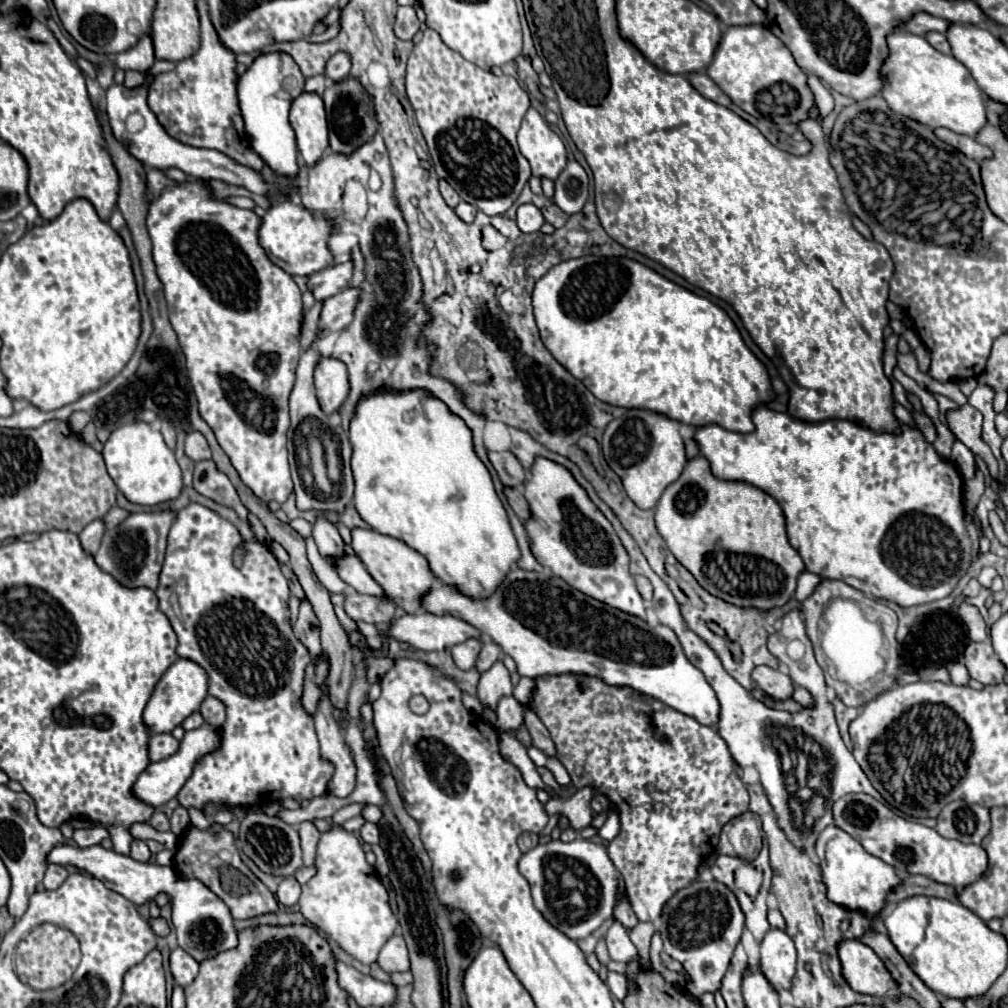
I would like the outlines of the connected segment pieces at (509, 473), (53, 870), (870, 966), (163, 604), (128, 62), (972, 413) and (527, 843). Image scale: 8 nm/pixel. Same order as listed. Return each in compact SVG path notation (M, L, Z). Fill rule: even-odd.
M489 451L489 459L491 459L499 479L503 481L503 485L517 487L517 485L525 483L525 479L527 479L525 469L523 469L523 465L519 463L519 459L513 453L509 453L509 451L505 451L505 453L491 453Z
M49 865L45 879L43 879L43 887L45 889L57 889L65 879L67 879L67 869L63 865Z
M843 941L839 945L839 957L843 965L843 975L851 989L875 995L875 997L893 997L897 999L897 985L893 985L893 977L885 969L883 961L861 941Z
M189 503L187 507L183 507L177 513L177 517L175 517L175 521L171 525L169 537L167 537L167 555L165 555L165 563L163 563L161 577L159 577L159 587L157 587L158 607L169 617L173 629L177 633L177 639L179 639L177 655L199 663L207 671L207 675L209 675L209 695L221 699L225 703L225 707L227 707L227 719L221 725L221 747L215 753L203 757L197 763L193 775L187 779L187 783L179 791L179 803L185 809L197 807L199 811L203 811L207 805L217 805L217 807L221 807L221 805L249 807L249 805L265 805L269 801L279 801L279 799L285 799L285 797L293 797L293 799L301 801L301 799L313 799L313 797L319 797L319 795L327 793L327 783L329 783L329 779L333 775L333 767L331 767L331 763L321 761L319 741L317 741L317 733L315 733L315 727L313 727L313 717L309 717L303 711L303 705L301 705L303 669L309 663L309 651L299 643L299 639L291 631L291 625L289 625L289 605L287 605L289 603L289 595L291 595L289 583L287 583L285 575L281 573L281 567L279 567L277 559L267 549L267 545L263 545L259 541L243 541L241 533L237 531L237 527L231 521L223 519L213 509L207 509L207 507L199 505L199 503ZM239 545L243 545L245 557L243 557L243 565L235 567L233 565L233 553L235 553L235 549Z
M151 33L143 35L135 47L117 55L117 67L121 67L121 69L147 71L153 65L153 61L155 61L155 51L153 51Z
M968 403L959 407L957 411L947 413L947 425L951 433L955 433L955 437L963 445L967 445L967 448L973 451L973 455L979 455L987 463L990 475L996 479L999 476L998 462L995 461L989 445L981 439L981 423L981 413Z
M521 833L521 837L517 839L517 843L519 843L521 851L525 853L525 851L533 849L533 847L539 843L539 835L537 835L537 833Z

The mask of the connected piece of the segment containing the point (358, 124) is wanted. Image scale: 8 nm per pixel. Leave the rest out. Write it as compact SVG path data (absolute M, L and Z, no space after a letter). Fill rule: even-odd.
M347 77L341 83L329 83L323 93L323 101L327 111L327 121L329 121L329 143L333 151L351 153L359 145L373 139L377 131L377 121L373 117L373 101L355 79Z

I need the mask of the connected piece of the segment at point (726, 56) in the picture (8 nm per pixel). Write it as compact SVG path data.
M731 25L725 29L715 51L707 75L723 89L723 93L745 113L763 117L779 125L795 125L807 119L807 109L813 105L813 93L807 77L793 61L785 45L765 29L765 25Z

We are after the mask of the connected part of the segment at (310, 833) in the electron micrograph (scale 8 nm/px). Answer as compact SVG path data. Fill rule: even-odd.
M303 821L299 825L299 837L301 837L301 849L303 849L303 863L307 867L313 865L315 859L315 849L317 849L317 841L319 841L319 831L311 821Z

